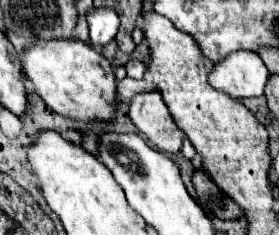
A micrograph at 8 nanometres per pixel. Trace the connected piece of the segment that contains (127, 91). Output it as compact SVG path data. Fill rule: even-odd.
M124 77L122 81L118 81L118 87L116 87L116 95L118 99L122 101L130 101L136 93L140 91L146 91L146 89L156 89L156 85L152 81L136 81L136 79L130 79L130 77Z

